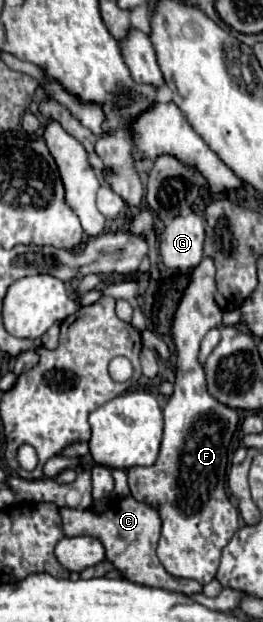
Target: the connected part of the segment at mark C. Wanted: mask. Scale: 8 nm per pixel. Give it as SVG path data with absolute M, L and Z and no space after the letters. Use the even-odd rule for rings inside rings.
M127 496L123 500L113 502L105 512L95 512L91 508L79 510L79 508L61 508L63 518L63 530L65 536L95 536L103 542L107 560L121 570L121 574L143 586L157 586L161 590L181 590L181 594L197 594L201 592L201 584L187 578L175 578L171 576L163 564L157 558L157 542L161 534L161 518L153 506L147 502L139 502L133 496Z

